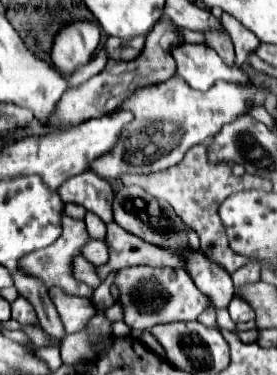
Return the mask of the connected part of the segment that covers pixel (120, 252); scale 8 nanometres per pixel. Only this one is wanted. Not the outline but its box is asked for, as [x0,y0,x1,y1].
[105,222,185,270]

